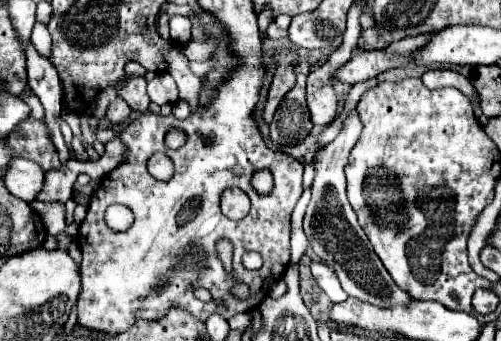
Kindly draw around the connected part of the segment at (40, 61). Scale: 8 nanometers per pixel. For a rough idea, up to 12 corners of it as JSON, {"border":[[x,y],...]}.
{"border":[[26,50],[28,86],[46,110],[60,160],[68,148],[58,130],[62,84],[46,58]]}

